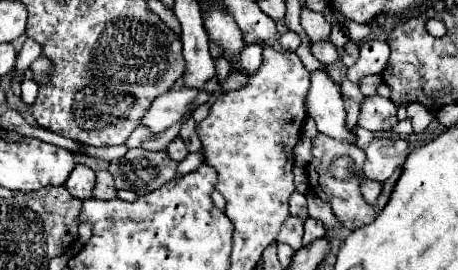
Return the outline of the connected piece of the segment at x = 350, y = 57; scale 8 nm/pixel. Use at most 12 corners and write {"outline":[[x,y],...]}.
{"outline":[[355,41],[345,43],[343,63],[353,67],[359,59],[359,47]]}

